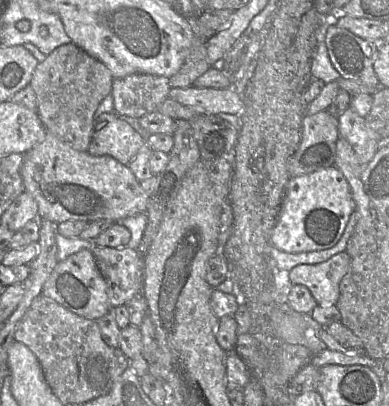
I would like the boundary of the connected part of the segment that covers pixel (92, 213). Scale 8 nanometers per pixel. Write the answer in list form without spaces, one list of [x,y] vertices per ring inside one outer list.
[[[47,131],[44,140],[24,154],[20,169],[24,188],[38,205],[38,219],[59,224],[65,221],[93,222],[111,220],[118,222],[126,217],[146,212],[148,194],[141,187],[133,172],[111,156],[92,156],[88,151],[71,148],[51,132]]]

